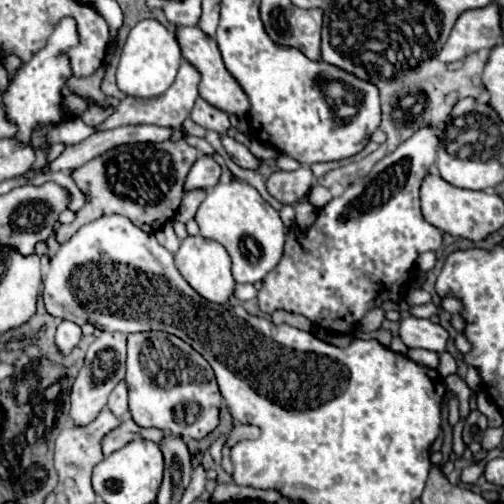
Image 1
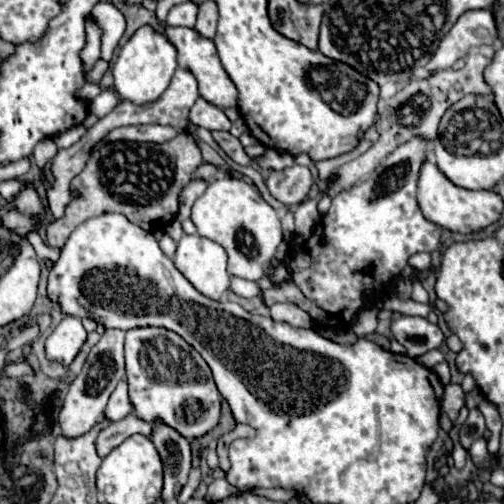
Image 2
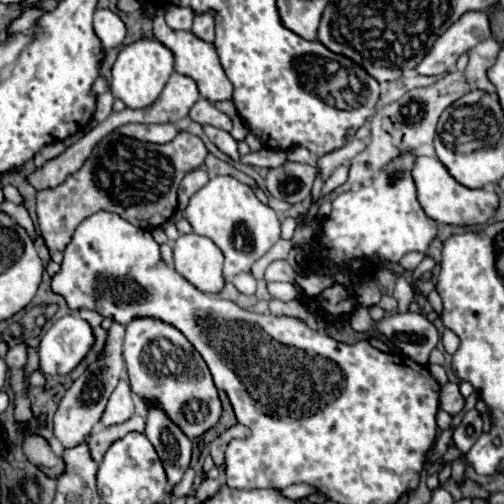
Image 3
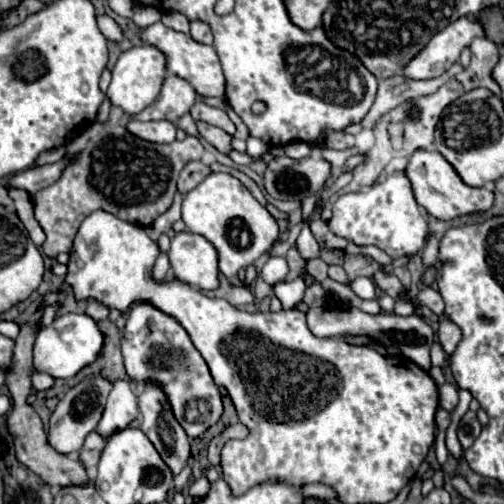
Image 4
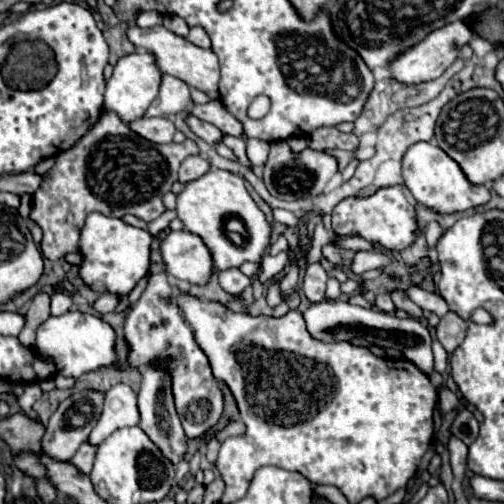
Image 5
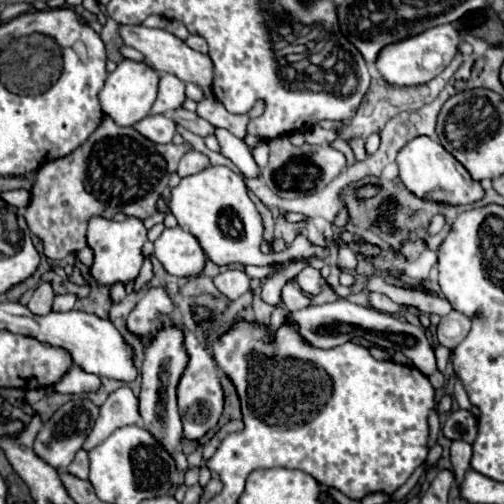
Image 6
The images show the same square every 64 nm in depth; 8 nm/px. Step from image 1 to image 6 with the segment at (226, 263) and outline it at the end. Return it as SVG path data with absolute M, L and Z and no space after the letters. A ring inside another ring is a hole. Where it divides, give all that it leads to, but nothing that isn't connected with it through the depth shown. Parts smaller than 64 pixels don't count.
M166 228L154 242L154 256L168 274L180 278L198 276L206 266L206 254L200 242L182 228Z

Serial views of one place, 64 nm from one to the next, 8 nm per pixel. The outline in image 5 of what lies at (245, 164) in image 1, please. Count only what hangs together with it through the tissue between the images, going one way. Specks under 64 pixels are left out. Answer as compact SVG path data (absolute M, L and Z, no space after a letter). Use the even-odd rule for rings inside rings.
M194 116L188 118L188 126L192 128L192 132L194 132L198 138L206 140L208 144L218 144L218 142L224 140L224 134L222 134L216 126L212 126L212 124L204 122L204 120L198 120L198 118L194 118Z

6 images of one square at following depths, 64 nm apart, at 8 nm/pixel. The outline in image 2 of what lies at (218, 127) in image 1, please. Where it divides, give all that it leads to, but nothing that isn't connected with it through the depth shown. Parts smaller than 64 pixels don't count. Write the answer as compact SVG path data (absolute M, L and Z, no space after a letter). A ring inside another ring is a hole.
M198 98L196 104L190 110L190 122L208 130L230 130L230 120L226 118L224 110L218 106L206 102L204 98Z

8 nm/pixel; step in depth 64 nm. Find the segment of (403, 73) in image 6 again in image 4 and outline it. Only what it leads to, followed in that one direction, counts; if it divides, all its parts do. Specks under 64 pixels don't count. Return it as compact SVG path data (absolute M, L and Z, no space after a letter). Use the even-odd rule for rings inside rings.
M460 18L442 32L438 32L426 48L406 66L404 74L412 80L426 80L444 74L460 60L460 52L472 44L474 38L484 38L484 26L478 18Z

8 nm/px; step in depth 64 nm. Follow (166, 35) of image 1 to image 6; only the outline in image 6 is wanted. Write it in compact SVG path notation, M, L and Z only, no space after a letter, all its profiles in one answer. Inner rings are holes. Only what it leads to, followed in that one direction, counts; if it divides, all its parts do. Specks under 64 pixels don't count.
M122 60L112 74L108 74L108 80L100 92L100 104L106 116L110 116L120 126L134 126L138 120L146 118L150 114L150 106L156 100L158 92L158 72L150 68L144 60Z

